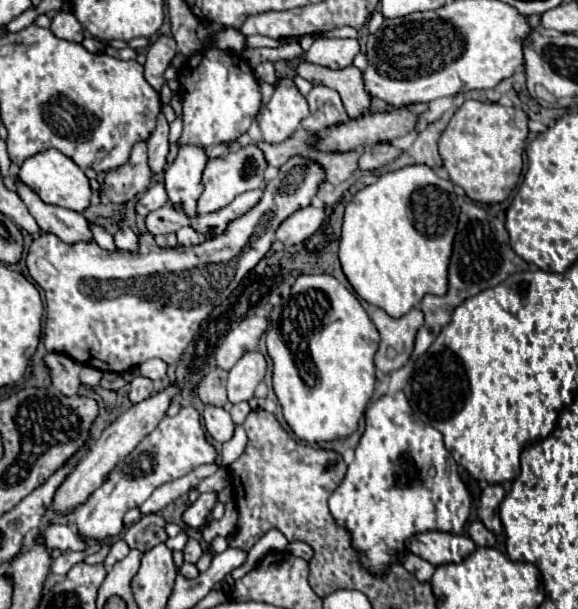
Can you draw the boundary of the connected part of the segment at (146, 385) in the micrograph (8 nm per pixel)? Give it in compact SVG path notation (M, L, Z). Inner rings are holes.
M134 377L130 381L130 393L128 393L128 399L136 405L144 399L148 399L152 393L154 393L154 383L150 383L150 379L142 379L142 377Z

